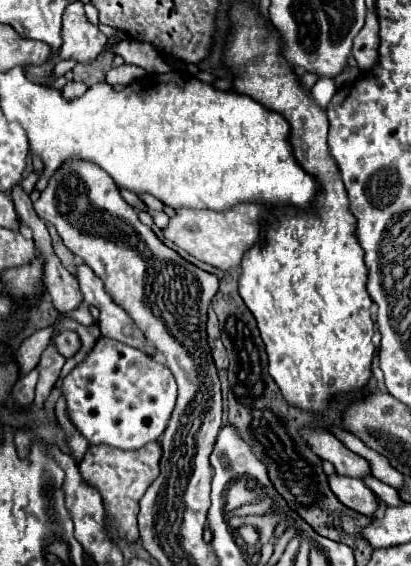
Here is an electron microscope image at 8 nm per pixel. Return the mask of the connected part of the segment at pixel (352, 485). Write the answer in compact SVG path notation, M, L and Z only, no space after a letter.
M329 476L329 484L331 490L335 492L335 496L339 496L339 500L355 510L361 512L369 518L381 516L381 504L379 498L375 496L375 492L371 492L363 480L355 480L355 478L345 478L345 476Z

